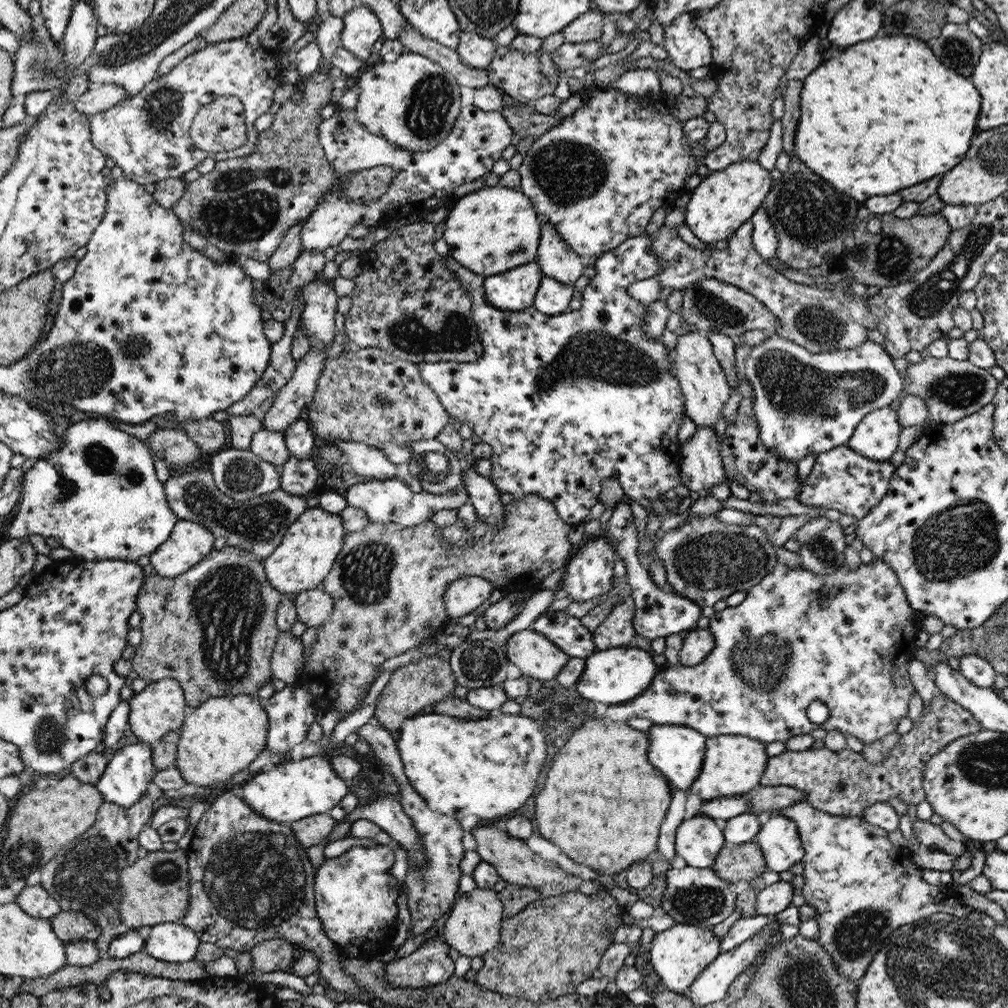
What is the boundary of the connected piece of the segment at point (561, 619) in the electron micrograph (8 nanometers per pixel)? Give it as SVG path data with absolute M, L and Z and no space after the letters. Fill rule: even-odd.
M544 611L531 624L531 629L538 634L544 635L551 640L556 646L561 647L570 657L580 657L585 659L587 656L594 654L597 648L593 643L593 633L581 625L580 619L571 616L565 611Z

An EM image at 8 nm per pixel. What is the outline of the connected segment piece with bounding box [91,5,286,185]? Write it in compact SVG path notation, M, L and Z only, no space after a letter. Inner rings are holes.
M269 6L263 20L252 33L242 38L234 38L221 43L201 45L193 54L184 58L170 72L162 77L152 79L132 99L124 99L112 108L95 114L91 120L92 141L96 147L109 154L115 166L122 169L121 177L133 179L134 182L152 184L165 178L182 178L185 172L198 166L204 157L211 157L216 161L248 157L257 148L260 138L254 128L254 120L268 112L272 104L274 88L282 84L285 67L281 67L274 59L286 58L282 52L282 35L278 24L278 7ZM219 96L237 96L244 107L245 123L248 127L248 140L237 149L225 153L204 152L193 143L191 129L194 116L198 108L206 106Z

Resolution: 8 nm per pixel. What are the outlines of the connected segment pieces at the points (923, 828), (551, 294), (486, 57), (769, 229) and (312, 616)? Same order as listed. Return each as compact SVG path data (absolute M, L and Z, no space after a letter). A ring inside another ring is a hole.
M914 818L912 821L912 830L915 834L915 838L919 840L924 846L933 845L937 850L945 852L946 854L953 854L957 858L966 852L965 841L956 841L950 839L940 825L930 824L926 820L920 820L919 818Z
M545 275L541 288L537 292L533 307L542 311L542 314L558 316L569 311L570 302L574 298L574 288L564 285L554 278Z
M462 32L457 54L464 64L474 68L487 68L497 52L495 45L489 38L475 32Z
M761 206L750 217L750 221L753 224L753 245L758 255L764 260L776 257L777 234L766 207Z
M320 586L298 593L294 598L297 620L307 628L317 628L329 620L333 613L333 595L329 595Z

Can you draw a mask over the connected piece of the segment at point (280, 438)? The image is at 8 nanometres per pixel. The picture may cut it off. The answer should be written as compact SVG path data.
M263 427L252 437L250 451L276 467L280 467L291 457L284 433Z

